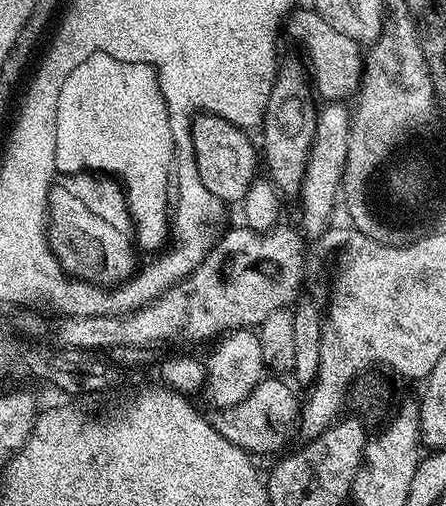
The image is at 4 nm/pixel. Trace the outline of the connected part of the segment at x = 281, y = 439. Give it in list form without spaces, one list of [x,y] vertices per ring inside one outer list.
[[[265,377],[256,385],[244,401],[229,408],[210,408],[206,412],[207,423],[230,444],[237,445],[248,454],[273,453],[284,447],[293,435],[295,422],[299,418],[301,401],[294,391],[279,377]]]

